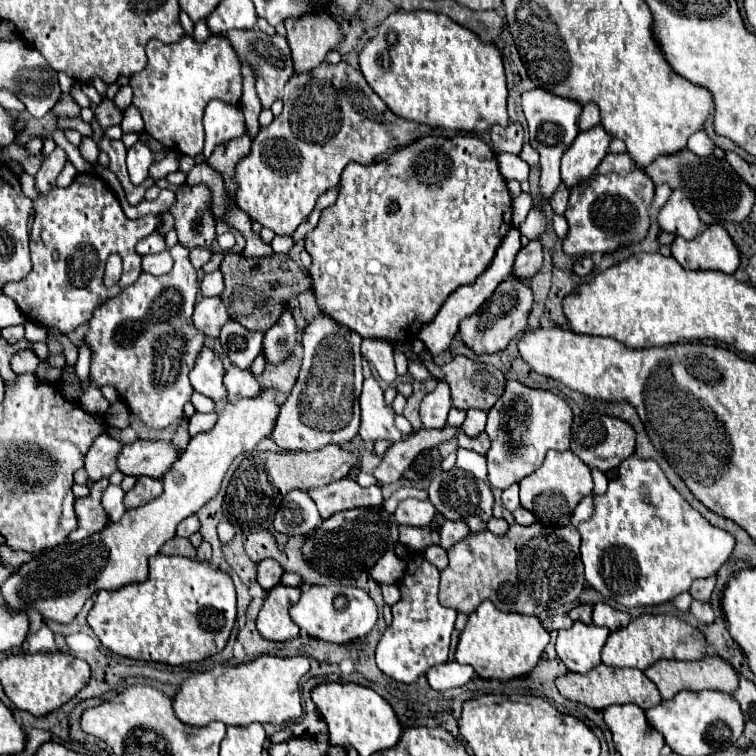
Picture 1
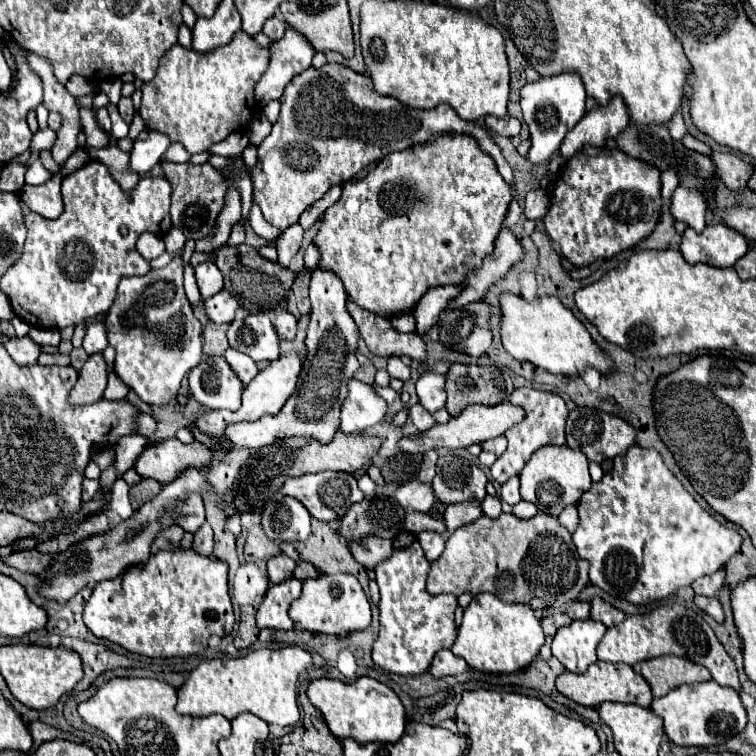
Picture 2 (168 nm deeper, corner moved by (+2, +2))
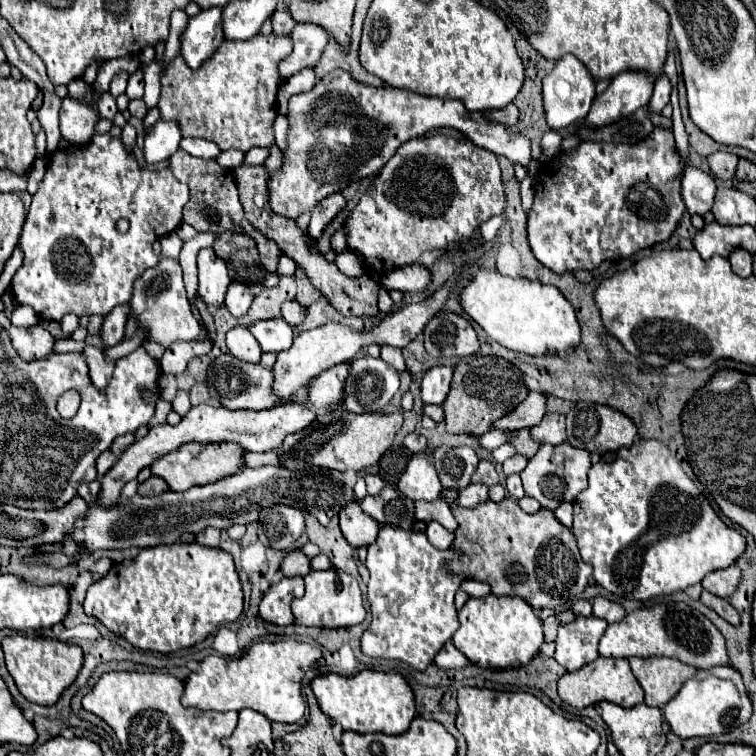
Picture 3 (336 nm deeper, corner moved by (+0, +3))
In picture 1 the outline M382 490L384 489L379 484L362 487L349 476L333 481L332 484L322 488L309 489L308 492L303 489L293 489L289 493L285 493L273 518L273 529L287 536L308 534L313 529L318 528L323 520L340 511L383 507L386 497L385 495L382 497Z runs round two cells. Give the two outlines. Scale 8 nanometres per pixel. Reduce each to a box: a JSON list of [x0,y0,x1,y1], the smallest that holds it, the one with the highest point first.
[[308,476,386,520],[273,489,323,536]]

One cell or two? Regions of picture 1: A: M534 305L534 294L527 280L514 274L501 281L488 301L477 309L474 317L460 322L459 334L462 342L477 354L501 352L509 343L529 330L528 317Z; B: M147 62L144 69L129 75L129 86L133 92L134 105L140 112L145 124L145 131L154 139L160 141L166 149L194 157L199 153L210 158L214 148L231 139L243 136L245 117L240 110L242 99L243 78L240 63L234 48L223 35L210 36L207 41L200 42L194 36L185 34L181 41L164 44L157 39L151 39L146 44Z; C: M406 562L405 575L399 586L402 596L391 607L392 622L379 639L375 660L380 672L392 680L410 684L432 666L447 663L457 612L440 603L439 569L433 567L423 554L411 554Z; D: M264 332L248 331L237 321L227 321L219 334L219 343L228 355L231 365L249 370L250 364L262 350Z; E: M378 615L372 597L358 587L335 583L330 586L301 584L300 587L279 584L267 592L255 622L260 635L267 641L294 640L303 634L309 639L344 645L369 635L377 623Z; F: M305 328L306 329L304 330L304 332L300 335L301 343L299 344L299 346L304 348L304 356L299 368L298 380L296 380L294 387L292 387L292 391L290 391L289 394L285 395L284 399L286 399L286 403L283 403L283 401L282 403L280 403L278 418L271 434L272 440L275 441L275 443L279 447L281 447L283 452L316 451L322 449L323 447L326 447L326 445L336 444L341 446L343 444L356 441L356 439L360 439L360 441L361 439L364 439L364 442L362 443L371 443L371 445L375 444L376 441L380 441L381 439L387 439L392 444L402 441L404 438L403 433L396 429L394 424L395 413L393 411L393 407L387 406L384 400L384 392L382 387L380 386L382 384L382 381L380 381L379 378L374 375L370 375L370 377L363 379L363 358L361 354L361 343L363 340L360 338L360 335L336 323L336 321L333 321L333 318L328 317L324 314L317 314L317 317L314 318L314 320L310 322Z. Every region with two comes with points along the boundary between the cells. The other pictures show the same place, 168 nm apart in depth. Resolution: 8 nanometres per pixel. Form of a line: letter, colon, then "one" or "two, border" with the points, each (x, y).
A: one
B: two, border (238, 105), (219, 98), (213, 98), (207, 103), (202, 116), (202, 152)
C: one
D: one
E: two, border (300, 587), (299, 599), (288, 610), (288, 613), (291, 620), (302, 633)
F: two, border (363, 379), (358, 400), (360, 409), (360, 424), (357, 430), (358, 438)

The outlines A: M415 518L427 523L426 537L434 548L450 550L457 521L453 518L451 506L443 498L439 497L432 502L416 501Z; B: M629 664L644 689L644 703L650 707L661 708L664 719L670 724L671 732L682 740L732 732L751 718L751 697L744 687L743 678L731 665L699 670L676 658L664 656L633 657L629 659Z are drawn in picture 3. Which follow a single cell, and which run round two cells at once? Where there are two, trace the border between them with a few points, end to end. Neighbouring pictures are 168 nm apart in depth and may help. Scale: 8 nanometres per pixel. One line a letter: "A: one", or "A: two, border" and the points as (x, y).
A: two, border (427, 523), (437, 521), (452, 532)
B: two, border (699, 671), (690, 677), (661, 709)

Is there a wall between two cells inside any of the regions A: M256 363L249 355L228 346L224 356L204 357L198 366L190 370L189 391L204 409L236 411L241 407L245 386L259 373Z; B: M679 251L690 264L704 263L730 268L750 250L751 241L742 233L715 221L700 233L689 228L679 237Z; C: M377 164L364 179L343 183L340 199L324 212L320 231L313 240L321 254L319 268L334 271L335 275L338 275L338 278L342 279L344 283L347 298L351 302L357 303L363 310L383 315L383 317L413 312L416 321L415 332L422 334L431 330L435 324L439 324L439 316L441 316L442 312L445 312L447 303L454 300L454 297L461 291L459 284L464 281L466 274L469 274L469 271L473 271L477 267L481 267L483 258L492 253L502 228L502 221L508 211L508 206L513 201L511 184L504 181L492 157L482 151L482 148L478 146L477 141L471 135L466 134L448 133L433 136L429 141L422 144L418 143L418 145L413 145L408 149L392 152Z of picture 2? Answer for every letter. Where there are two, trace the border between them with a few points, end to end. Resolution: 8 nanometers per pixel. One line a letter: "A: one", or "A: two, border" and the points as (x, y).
A: two, border (224, 356), (233, 371), (244, 386)
B: one
C: two, border (458, 286), (454, 284), (432, 286), (417, 301), (413, 311)

